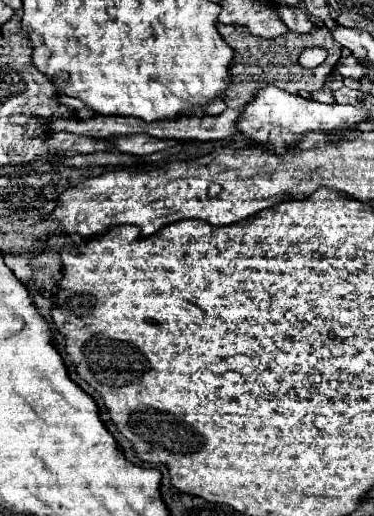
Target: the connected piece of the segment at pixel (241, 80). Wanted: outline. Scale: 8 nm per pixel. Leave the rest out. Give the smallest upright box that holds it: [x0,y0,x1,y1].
[217,23,343,107]

